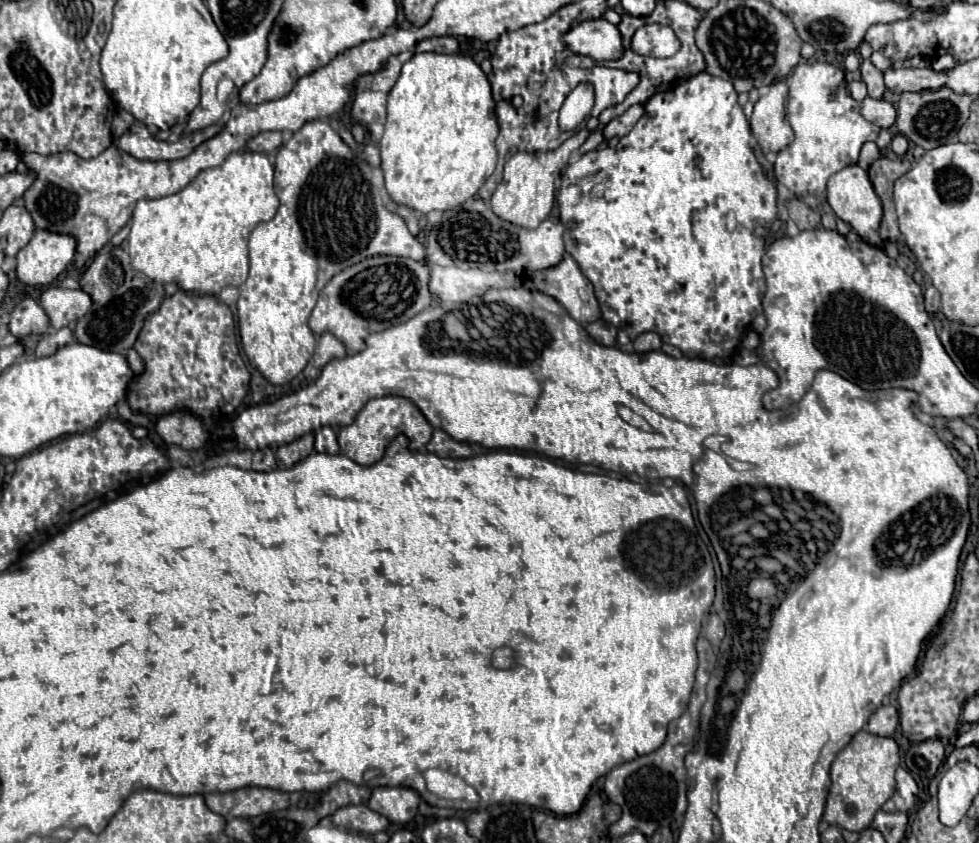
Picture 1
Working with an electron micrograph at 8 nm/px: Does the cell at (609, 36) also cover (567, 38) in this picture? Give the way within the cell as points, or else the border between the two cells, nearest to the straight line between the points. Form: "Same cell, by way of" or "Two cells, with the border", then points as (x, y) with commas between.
Same cell, by way of (607, 40), (584, 35)

